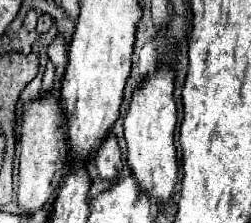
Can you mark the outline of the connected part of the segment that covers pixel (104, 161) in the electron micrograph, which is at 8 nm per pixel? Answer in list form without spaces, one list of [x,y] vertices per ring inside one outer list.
[[[109,133],[109,137],[105,139],[103,147],[99,149],[99,155],[95,155],[95,167],[99,171],[99,179],[101,181],[109,181],[109,183],[117,183],[123,163],[121,163],[121,149],[117,145],[117,139]]]

